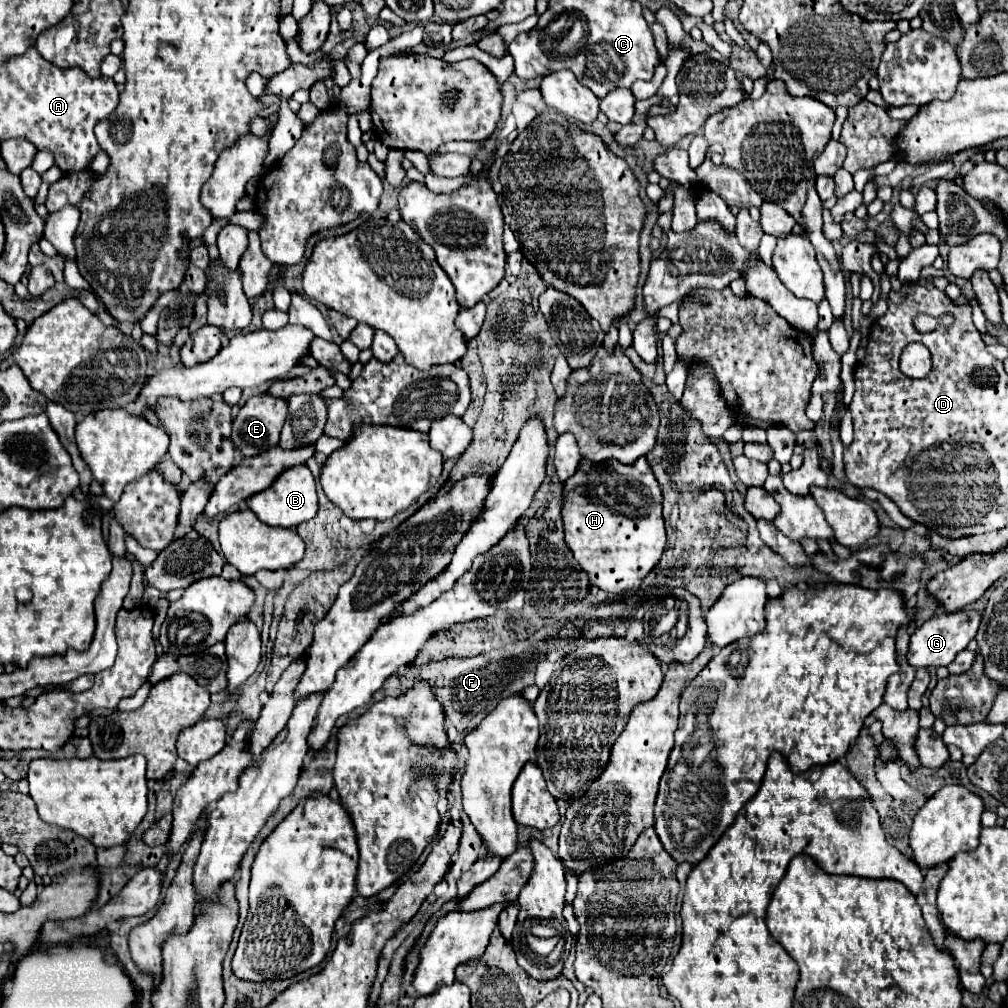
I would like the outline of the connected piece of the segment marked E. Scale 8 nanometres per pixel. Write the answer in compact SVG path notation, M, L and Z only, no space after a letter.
M269 393L251 397L233 421L233 445L245 455L253 457L279 443L281 425L287 417L283 399Z

